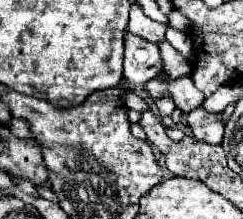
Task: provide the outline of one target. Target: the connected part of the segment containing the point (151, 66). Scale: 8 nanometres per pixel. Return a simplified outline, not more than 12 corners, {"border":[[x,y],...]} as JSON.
{"border":[[126,32],[122,80],[142,86],[162,72],[158,46]]}

